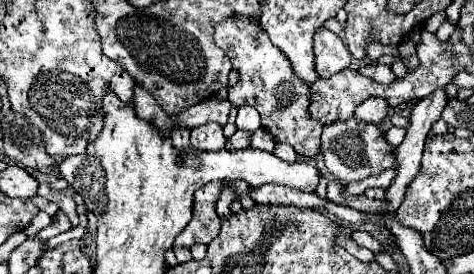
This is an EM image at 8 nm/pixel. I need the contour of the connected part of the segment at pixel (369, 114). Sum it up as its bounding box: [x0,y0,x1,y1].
[355,97,389,125]

